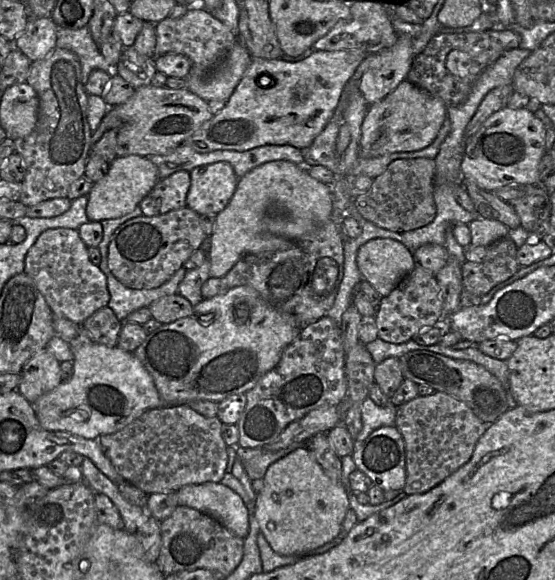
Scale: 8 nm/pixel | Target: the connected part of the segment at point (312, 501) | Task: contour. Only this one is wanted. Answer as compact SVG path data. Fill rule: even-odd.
M301 446L271 464L263 477L264 487L257 493L255 517L261 533L272 549L281 555L309 556L309 552L336 538L350 509L348 493L341 482L333 481L317 462L314 455Z

